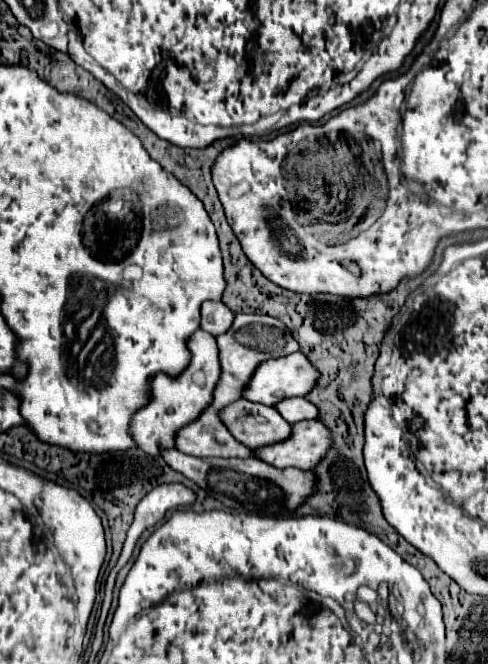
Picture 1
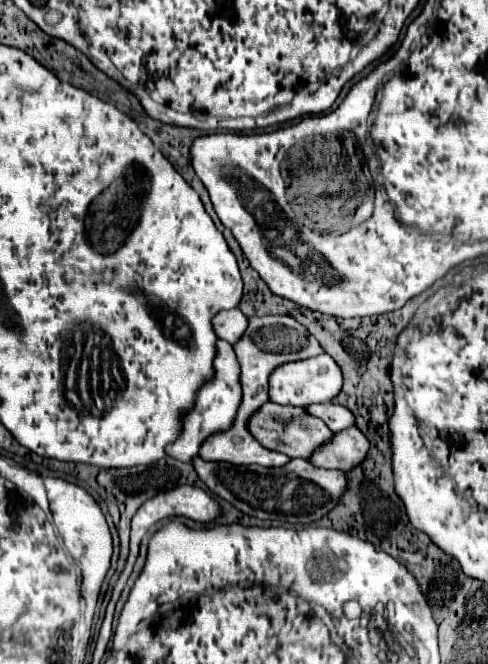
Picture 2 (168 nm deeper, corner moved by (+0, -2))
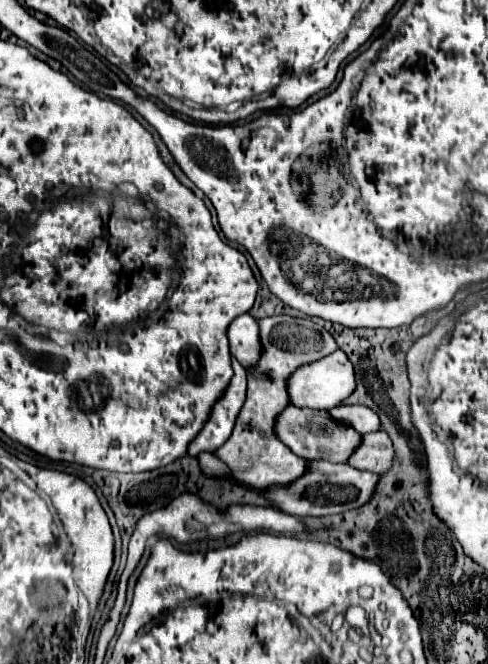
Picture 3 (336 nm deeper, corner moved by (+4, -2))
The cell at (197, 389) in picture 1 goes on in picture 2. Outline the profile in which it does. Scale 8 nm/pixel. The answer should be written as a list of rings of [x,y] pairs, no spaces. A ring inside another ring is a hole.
[[[217,341],[217,355],[215,355],[215,377],[211,377],[211,381],[207,381],[207,385],[203,385],[203,389],[199,389],[197,397],[195,397],[195,405],[183,413],[183,433],[179,433],[179,441],[173,441],[167,447],[167,457],[173,457],[177,461],[191,461],[197,451],[199,445],[213,433],[227,429],[233,423],[235,411],[239,407],[241,401],[241,385],[239,385],[239,363],[237,357],[233,353],[233,347],[227,341]]]

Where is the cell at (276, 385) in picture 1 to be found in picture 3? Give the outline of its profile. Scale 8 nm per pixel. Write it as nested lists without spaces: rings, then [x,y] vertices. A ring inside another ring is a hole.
[[[335,351],[315,363],[303,365],[289,377],[289,397],[295,407],[309,407],[309,409],[323,409],[329,411],[345,401],[355,391],[355,367],[351,365],[347,353]]]

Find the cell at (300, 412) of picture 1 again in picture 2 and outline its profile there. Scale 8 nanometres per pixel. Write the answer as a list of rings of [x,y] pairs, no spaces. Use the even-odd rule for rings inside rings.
[[[315,403],[315,405],[307,405],[305,407],[307,413],[311,413],[313,417],[319,417],[321,421],[325,421],[325,425],[337,433],[341,429],[347,429],[353,425],[353,413],[341,405],[335,403]]]

